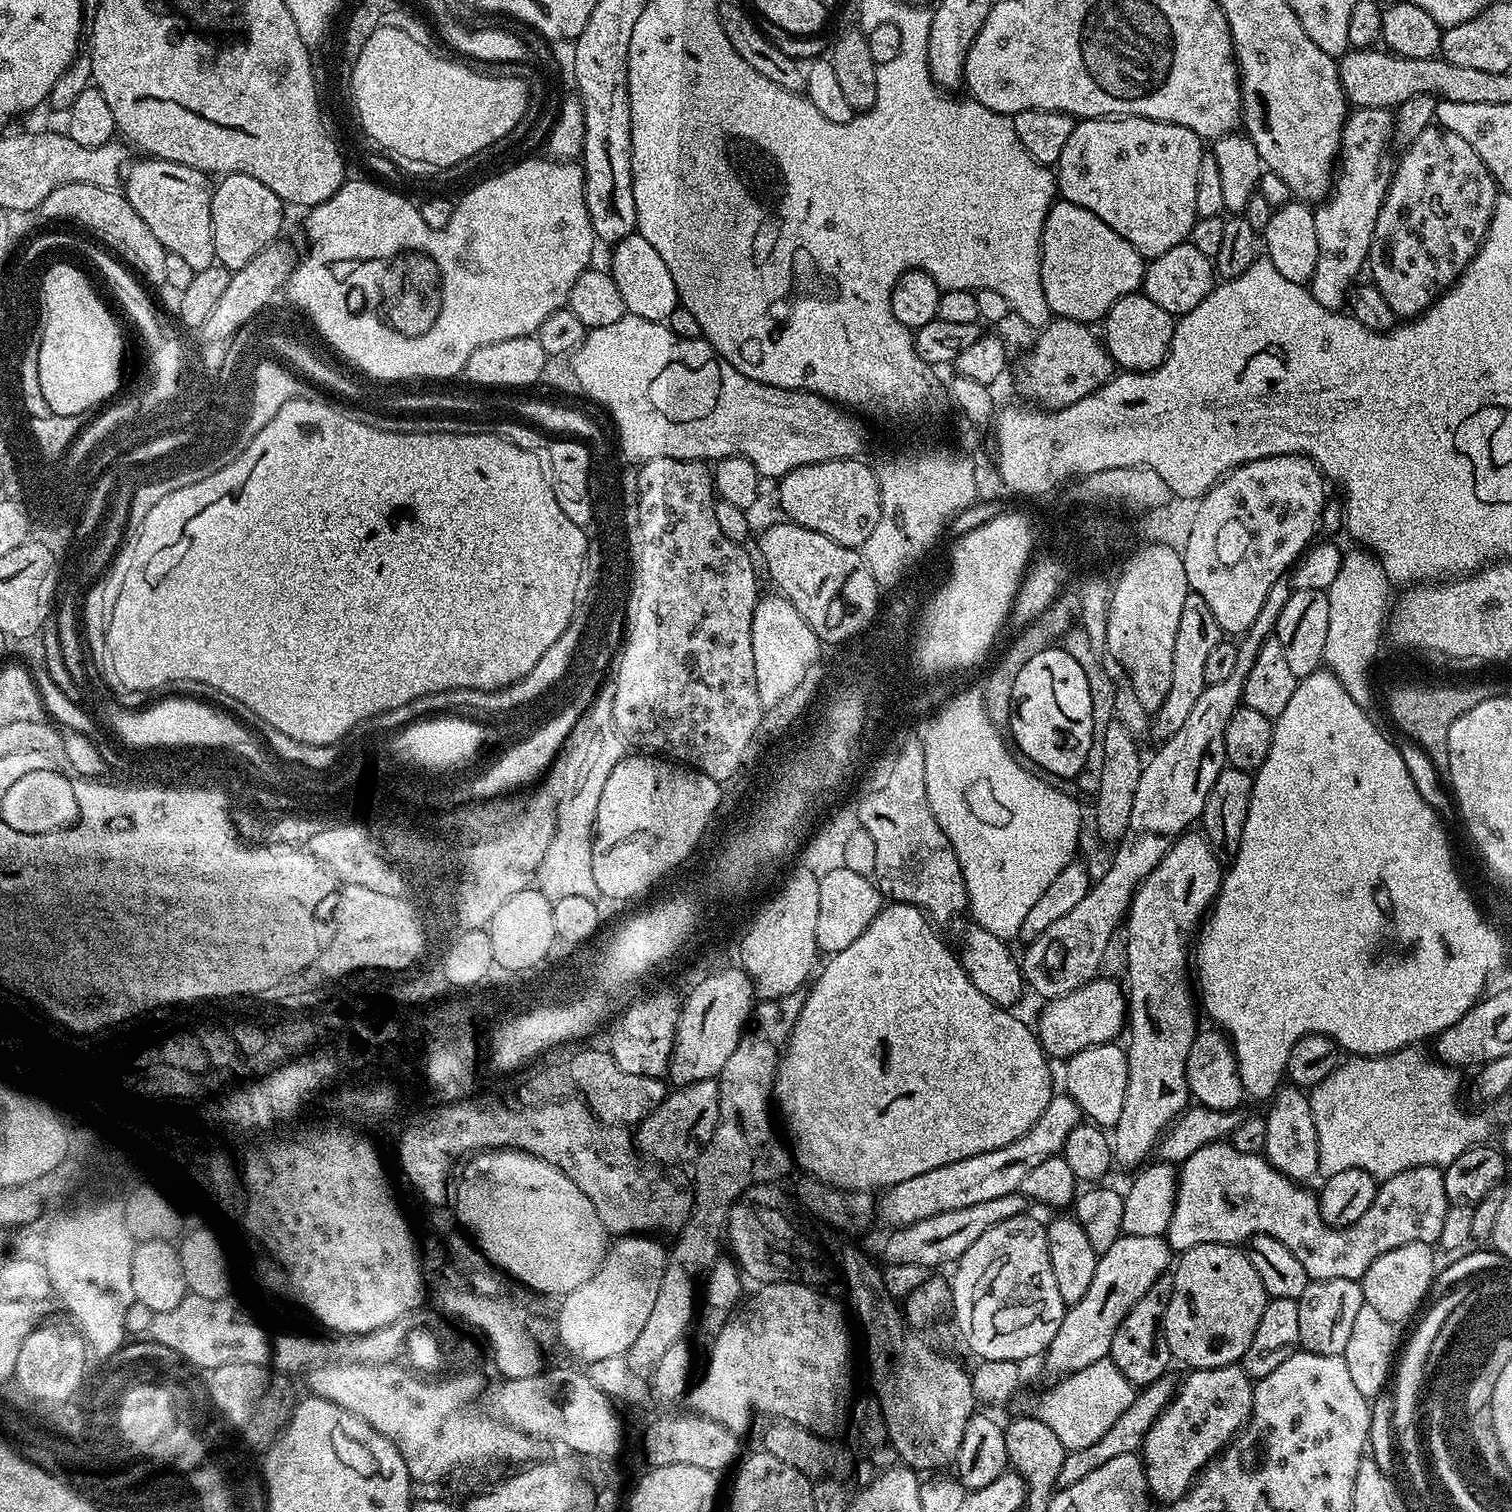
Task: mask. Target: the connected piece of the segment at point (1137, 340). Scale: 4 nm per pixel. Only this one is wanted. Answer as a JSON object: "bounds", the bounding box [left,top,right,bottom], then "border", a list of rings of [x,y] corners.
{"bounds":[1102,290,1176,372],"border":[[[1137,290],[1118,298],[1118,302],[1110,306],[1103,318],[1102,327],[1104,346],[1117,366],[1130,372],[1152,372],[1168,356],[1176,320],[1169,312],[1162,310],[1162,306],[1150,302],[1143,291]]]}

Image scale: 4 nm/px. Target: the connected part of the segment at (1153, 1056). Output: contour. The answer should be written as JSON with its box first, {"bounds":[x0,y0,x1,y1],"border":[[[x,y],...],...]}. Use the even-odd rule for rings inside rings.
{"bounds":[1110,830,1222,1169],"border":[[[1188,830],[1176,837],[1172,841],[1171,848],[1156,866],[1154,870],[1150,870],[1150,874],[1136,888],[1136,893],[1132,896],[1132,902],[1128,909],[1126,917],[1126,928],[1128,924],[1128,934],[1126,933],[1126,951],[1127,951],[1127,967],[1128,984],[1126,983],[1126,1028],[1128,1036],[1128,1044],[1126,1043],[1126,1051],[1128,1053],[1128,1085],[1126,1086],[1126,1106],[1122,1106],[1122,1118],[1118,1118],[1114,1131],[1111,1133],[1110,1139],[1114,1149],[1114,1160],[1117,1165],[1120,1164],[1124,1168],[1135,1169],[1137,1166],[1143,1165],[1149,1159],[1148,1156],[1153,1155],[1154,1149],[1159,1145],[1161,1136],[1168,1131],[1168,1127],[1172,1125],[1172,1121],[1189,1107],[1190,1095],[1188,1093],[1188,1083],[1186,1082],[1186,1058],[1190,1054],[1190,1046],[1194,1042],[1198,1031],[1196,1025],[1196,1012],[1192,1009],[1192,1000],[1194,1004],[1194,984],[1188,981],[1188,968],[1190,972],[1190,948],[1188,944],[1188,935],[1195,933],[1201,927],[1202,921],[1205,919],[1206,913],[1216,903],[1216,896],[1220,893],[1220,881],[1222,879],[1222,867],[1216,861],[1217,853],[1208,842],[1207,836],[1196,830]]]}

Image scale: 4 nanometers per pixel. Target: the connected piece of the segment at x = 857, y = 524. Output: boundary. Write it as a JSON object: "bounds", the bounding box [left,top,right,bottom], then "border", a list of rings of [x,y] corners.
{"bounds":[779,458,880,549],"border":[[[849,458],[847,460],[827,460],[826,462],[818,462],[817,464],[807,464],[801,468],[790,470],[786,475],[779,477],[780,484],[780,508],[785,512],[787,519],[794,524],[801,524],[803,528],[814,530],[818,534],[826,534],[826,538],[830,538],[834,542],[838,542],[847,548],[863,549],[866,538],[870,538],[870,534],[874,530],[874,526],[878,526],[878,518],[880,517],[880,482],[875,471],[871,472],[866,465],[863,464],[863,459]]]}

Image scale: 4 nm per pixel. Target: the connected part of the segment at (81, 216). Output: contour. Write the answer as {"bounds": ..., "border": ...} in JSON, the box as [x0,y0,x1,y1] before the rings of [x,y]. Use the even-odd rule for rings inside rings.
{"bounds":[38,182,168,285],"border":[[[74,182],[66,186],[58,186],[58,190],[50,190],[50,194],[46,194],[46,198],[40,203],[38,212],[48,220],[73,220],[74,223],[89,228],[94,235],[101,236],[105,240],[100,239],[109,249],[119,253],[123,263],[137,277],[142,278],[145,285],[166,285],[166,254],[168,252],[162,246],[162,242],[154,238],[150,226],[146,226],[146,222],[138,218],[138,210],[130,206],[123,191],[115,187],[103,188],[90,186],[86,182]]]}

